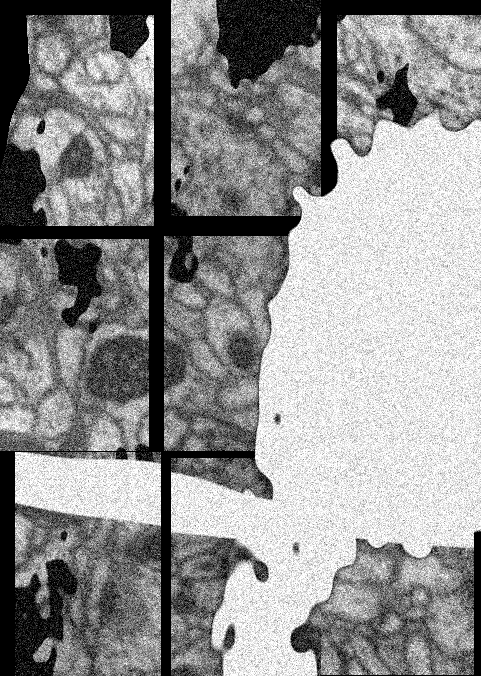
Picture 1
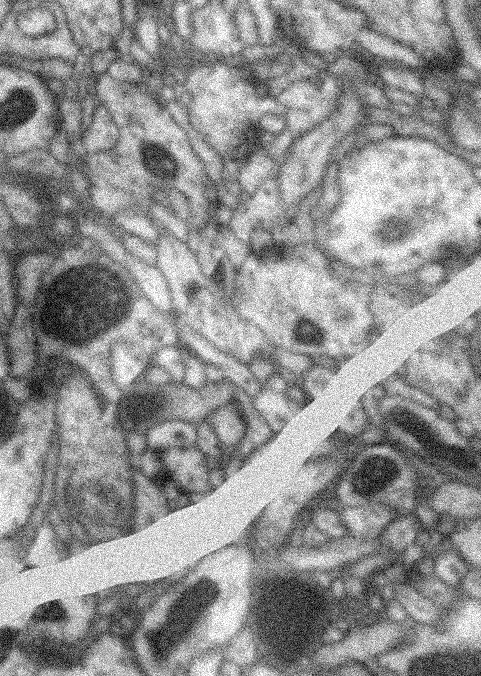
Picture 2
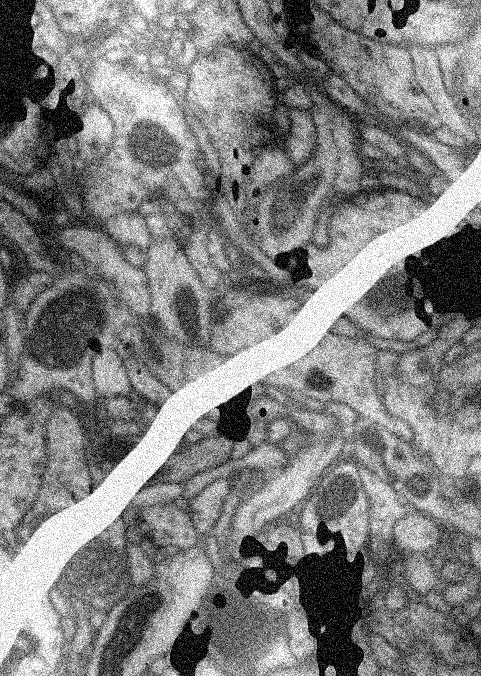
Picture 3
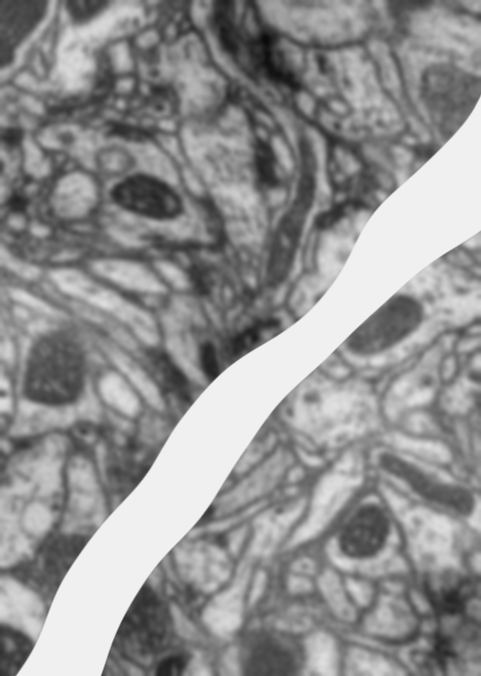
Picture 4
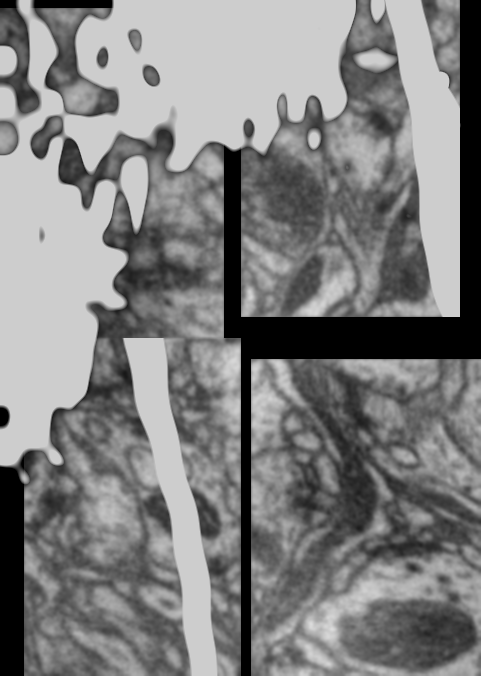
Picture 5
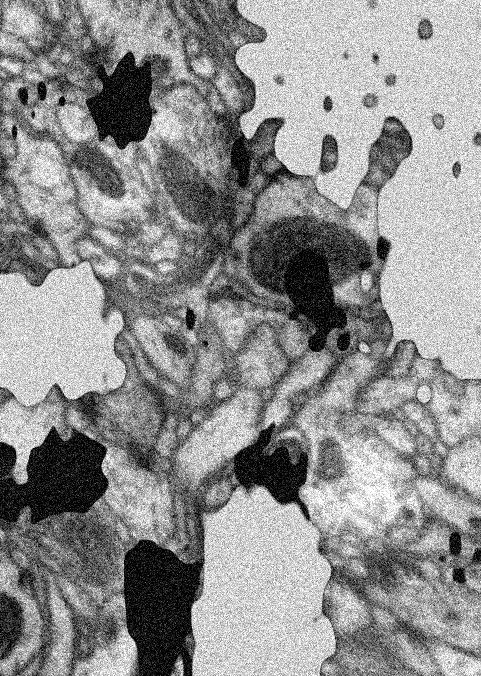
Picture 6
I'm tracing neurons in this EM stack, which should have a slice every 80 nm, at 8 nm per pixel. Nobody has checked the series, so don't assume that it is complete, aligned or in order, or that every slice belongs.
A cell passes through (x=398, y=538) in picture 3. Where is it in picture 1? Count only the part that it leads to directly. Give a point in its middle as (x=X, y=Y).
(x=419, y=568)

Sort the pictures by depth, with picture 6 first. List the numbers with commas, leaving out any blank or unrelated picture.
6, 5, 4, 3, 2, 1

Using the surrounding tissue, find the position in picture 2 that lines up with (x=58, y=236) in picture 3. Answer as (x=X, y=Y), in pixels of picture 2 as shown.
(x=65, y=221)

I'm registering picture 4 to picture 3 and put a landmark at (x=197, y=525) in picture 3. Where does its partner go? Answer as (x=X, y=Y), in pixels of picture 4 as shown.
(x=230, y=567)

